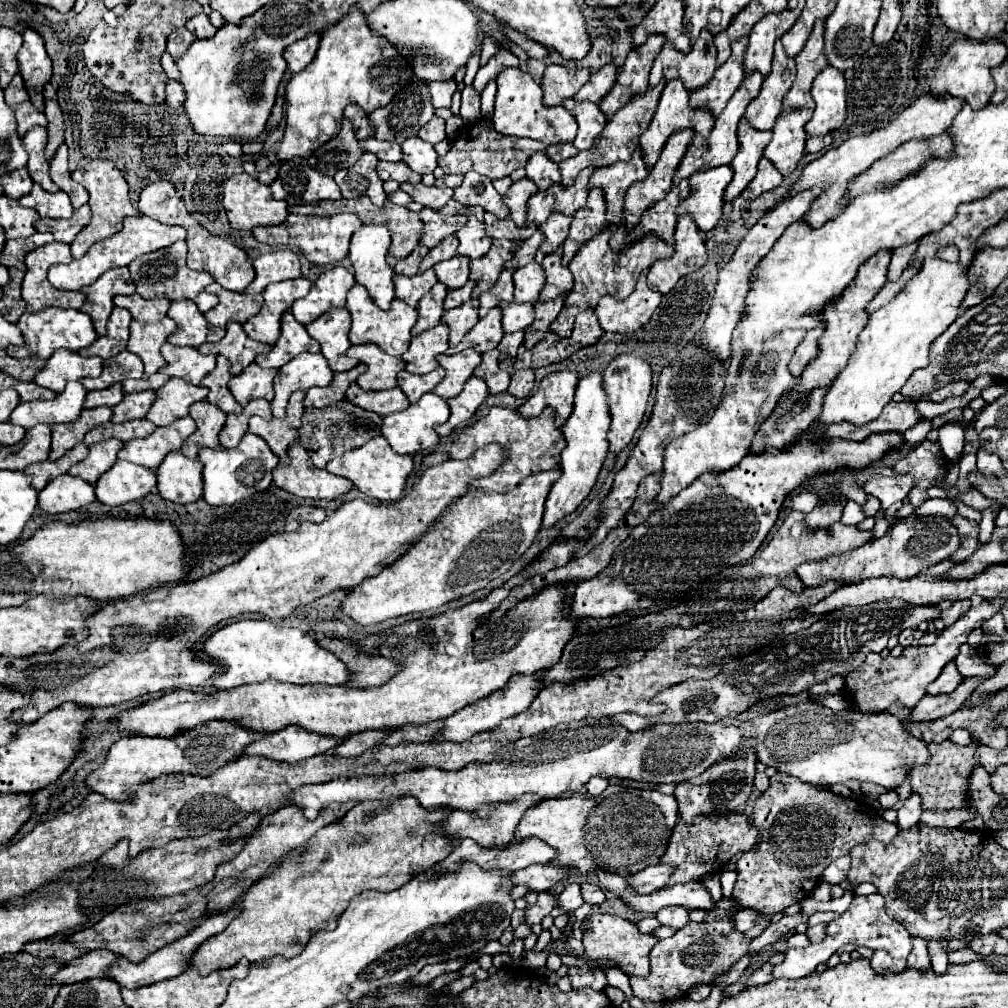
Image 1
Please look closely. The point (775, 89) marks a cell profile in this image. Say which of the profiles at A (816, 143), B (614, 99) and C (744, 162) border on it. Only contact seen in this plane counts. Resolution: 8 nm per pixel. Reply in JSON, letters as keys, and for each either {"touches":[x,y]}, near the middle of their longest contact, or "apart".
{"A":"apart","B":"apart","C":{"touches":[754,127]}}

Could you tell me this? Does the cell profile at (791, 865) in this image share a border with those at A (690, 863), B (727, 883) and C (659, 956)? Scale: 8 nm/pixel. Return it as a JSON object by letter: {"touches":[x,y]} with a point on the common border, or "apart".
{"A":{"touches":[757,837]},"B":{"touches":[735,883]},"C":{"touches":[736,901]}}

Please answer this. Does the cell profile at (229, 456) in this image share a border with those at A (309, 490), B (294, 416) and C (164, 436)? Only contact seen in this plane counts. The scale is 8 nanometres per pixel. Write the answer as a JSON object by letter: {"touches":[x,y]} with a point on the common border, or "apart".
{"A":{"touches":[272,472]},"B":{"touches":[266,445]},"C":"apart"}

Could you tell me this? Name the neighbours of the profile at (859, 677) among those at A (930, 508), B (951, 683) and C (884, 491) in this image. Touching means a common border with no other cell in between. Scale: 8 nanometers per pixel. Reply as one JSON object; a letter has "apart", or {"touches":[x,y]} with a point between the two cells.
{"A":"apart","B":{"touches":[938,675]},"C":"apart"}

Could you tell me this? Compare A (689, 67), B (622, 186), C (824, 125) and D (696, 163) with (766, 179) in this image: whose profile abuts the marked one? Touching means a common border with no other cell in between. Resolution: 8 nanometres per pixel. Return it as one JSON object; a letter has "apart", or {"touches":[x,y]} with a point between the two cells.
{"A":"apart","B":"apart","C":"apart","D":"apart"}

